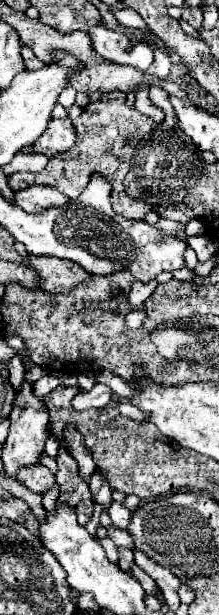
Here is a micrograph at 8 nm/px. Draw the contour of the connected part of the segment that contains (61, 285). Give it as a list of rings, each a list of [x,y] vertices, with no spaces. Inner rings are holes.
[[[29,256],[29,266],[41,280],[37,288],[51,294],[67,294],[77,284],[89,282],[89,274],[71,260],[61,260],[55,256]]]

